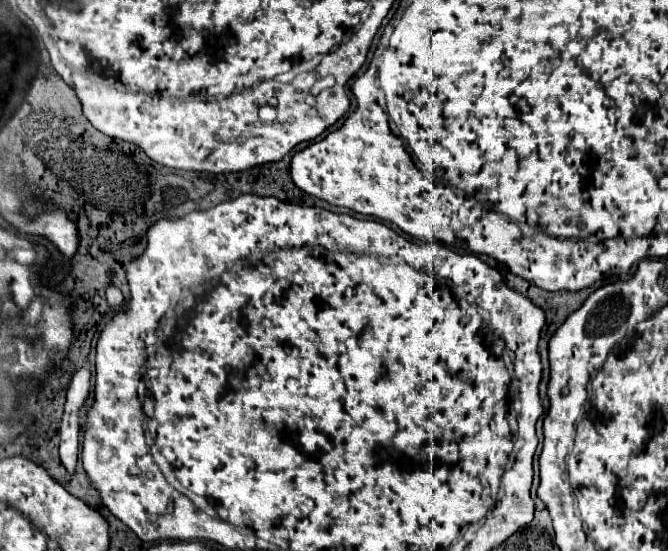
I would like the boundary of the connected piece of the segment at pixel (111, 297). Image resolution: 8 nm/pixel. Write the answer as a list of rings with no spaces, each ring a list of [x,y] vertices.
[[[110,286],[110,288],[106,290],[106,300],[108,300],[108,304],[110,304],[114,310],[120,310],[120,308],[124,306],[124,296],[122,296],[122,292],[120,292],[118,288],[114,288],[114,286]]]

